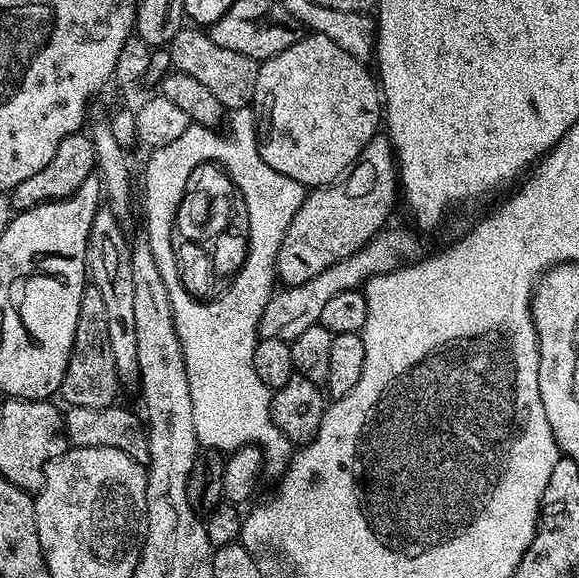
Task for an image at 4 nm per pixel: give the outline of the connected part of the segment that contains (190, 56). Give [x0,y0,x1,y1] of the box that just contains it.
[167,28,258,111]

